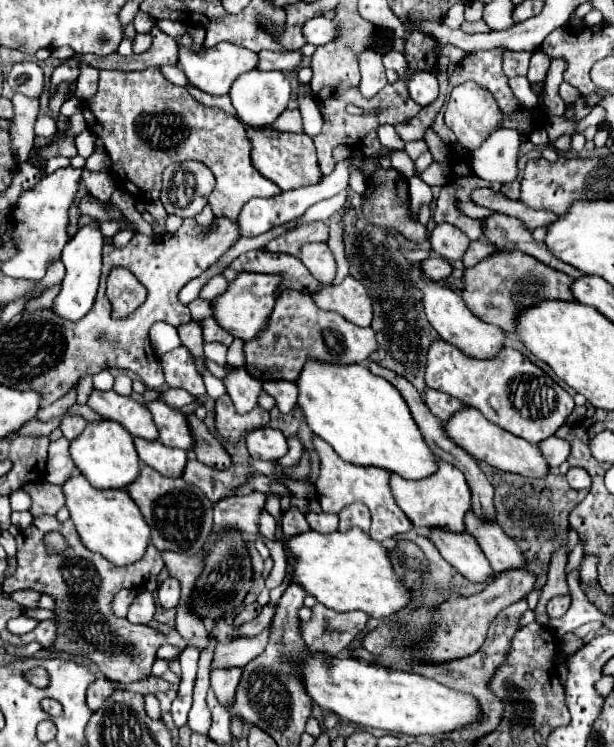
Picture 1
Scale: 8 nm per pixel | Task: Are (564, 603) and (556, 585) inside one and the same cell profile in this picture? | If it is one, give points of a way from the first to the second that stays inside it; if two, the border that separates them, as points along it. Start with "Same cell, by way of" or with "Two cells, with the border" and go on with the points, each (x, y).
Two cells, with the border (549, 618), (548, 614), (545, 614), (545, 608), (548, 604), (548, 601), (550, 601), (550, 599), (553, 599), (554, 597), (571, 596)

